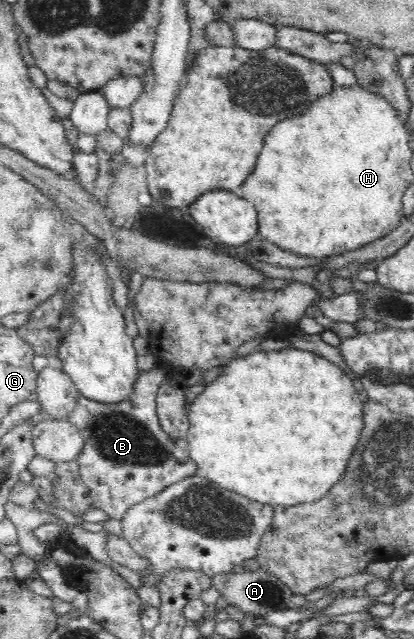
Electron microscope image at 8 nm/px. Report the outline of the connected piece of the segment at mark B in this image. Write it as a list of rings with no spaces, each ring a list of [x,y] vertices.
[[[156,365],[152,370],[138,374],[127,397],[111,403],[92,400],[80,393],[74,408],[64,416],[73,427],[76,427],[77,433],[84,441],[84,446],[76,457],[81,481],[89,489],[93,506],[100,508],[109,518],[121,520],[133,504],[154,496],[169,484],[180,482],[197,472],[197,464],[191,457],[187,439],[171,437],[162,428],[156,412],[158,392],[166,378],[164,368]]]

